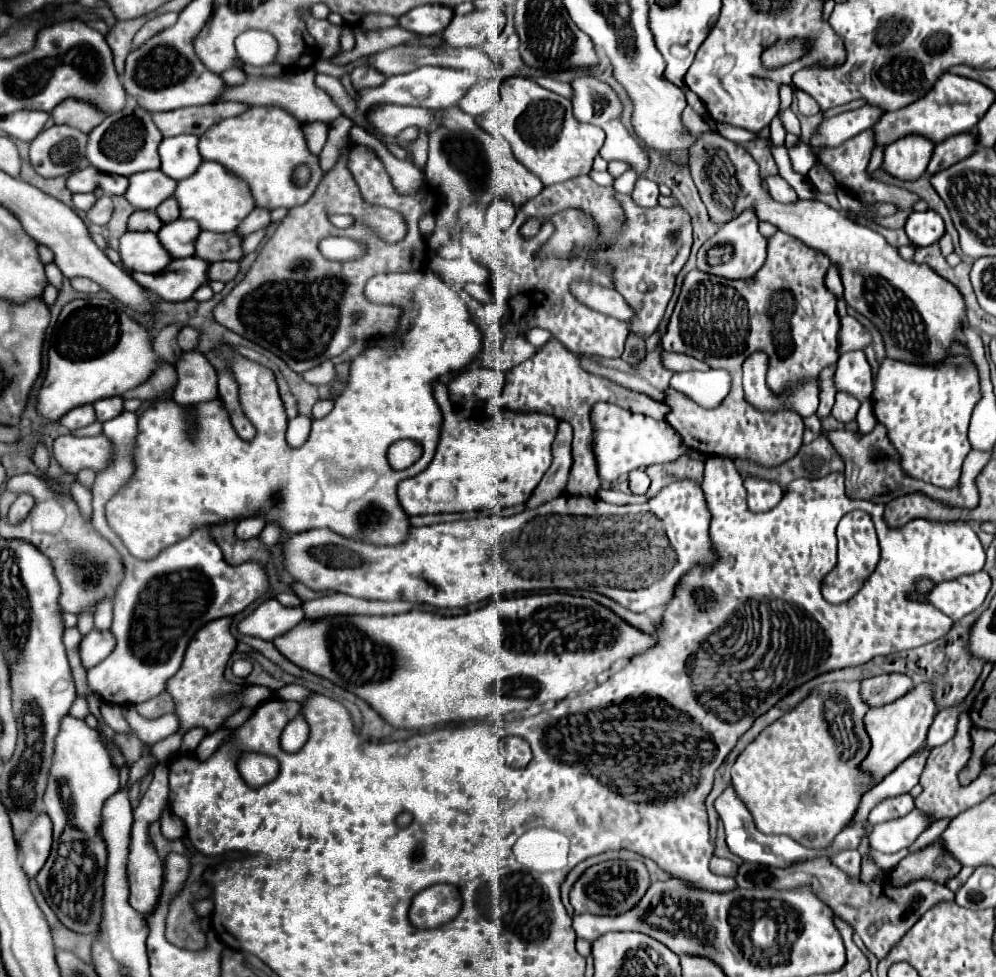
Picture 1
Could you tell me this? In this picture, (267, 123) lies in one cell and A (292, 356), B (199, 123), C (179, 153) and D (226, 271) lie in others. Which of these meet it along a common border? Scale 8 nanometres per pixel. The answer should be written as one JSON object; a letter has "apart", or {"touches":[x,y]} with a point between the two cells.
{"A":{"touches":[311,195]},"B":{"touches":[223,119]},"C":{"touches":[198,149]},"D":"apart"}

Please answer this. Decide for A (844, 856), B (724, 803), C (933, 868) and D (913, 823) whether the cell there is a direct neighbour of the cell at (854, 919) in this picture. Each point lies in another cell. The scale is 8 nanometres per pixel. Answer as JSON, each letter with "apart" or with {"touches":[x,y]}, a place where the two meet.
{"A":{"touches":[842,870]},"B":{"touches":[789,865]},"C":{"touches":[920,878]},"D":{"touches":[888,853]}}

